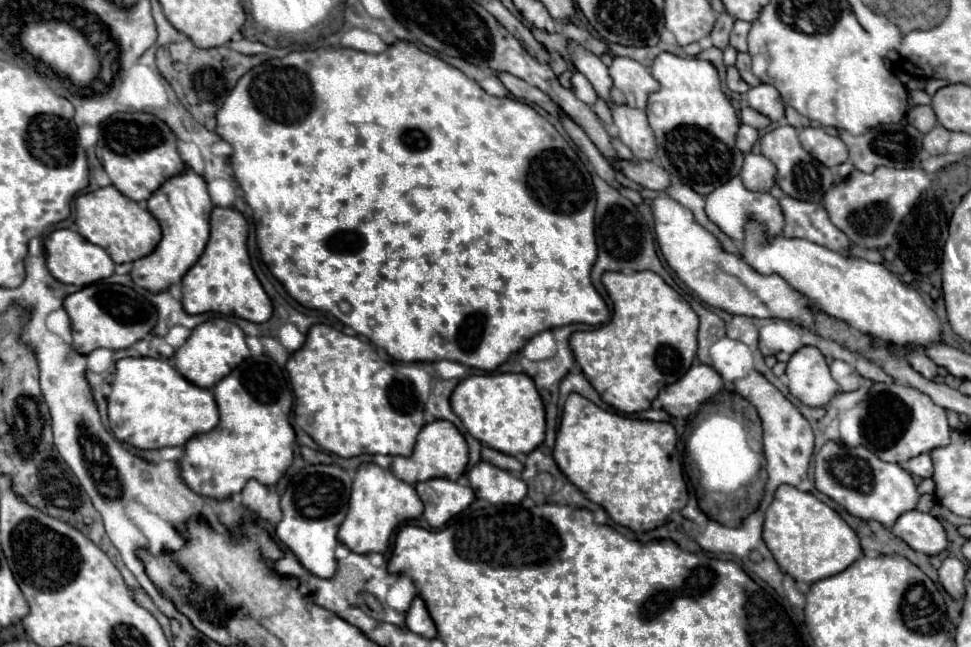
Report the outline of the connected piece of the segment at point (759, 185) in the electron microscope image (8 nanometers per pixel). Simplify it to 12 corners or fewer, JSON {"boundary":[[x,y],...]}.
{"boundary":[[746,153],[740,177],[750,191],[770,191],[776,167]]}

